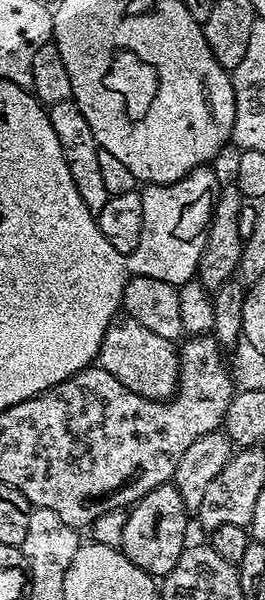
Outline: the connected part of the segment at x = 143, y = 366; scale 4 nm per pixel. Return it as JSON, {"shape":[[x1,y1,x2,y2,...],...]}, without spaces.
{"shape":[[122,316,111,323,102,338,97,363,125,388,146,399,169,399,178,390,178,346,172,340,153,333,131,316]]}

